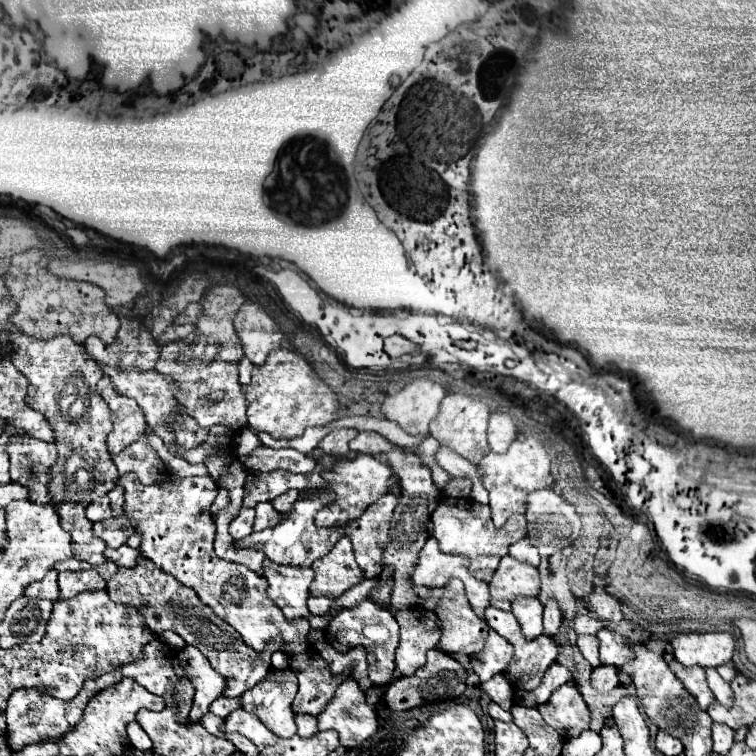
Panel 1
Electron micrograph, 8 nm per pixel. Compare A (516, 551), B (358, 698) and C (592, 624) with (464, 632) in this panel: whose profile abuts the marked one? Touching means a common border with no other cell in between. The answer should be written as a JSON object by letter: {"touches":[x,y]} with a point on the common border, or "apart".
{"A":"apart","B":"apart","C":"apart"}

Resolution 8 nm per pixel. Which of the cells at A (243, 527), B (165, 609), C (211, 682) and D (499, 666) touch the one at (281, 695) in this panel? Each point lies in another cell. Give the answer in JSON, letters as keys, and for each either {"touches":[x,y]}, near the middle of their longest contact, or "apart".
{"A":"apart","B":{"touches":[256,684]},"C":"apart","D":"apart"}

